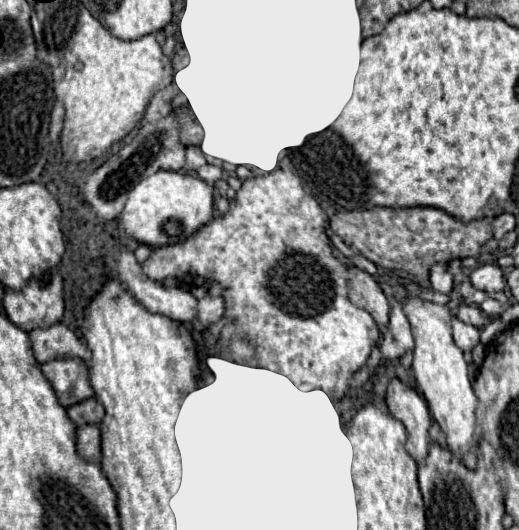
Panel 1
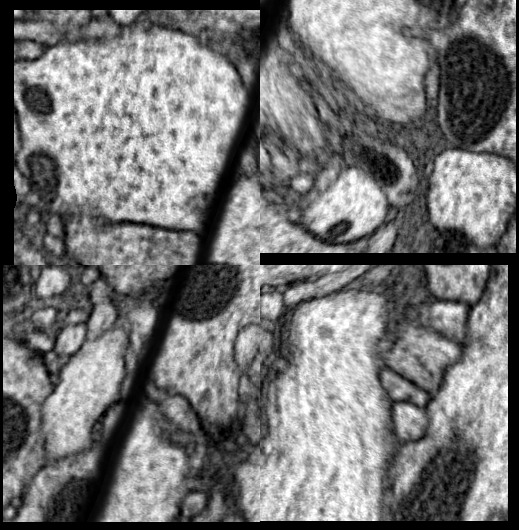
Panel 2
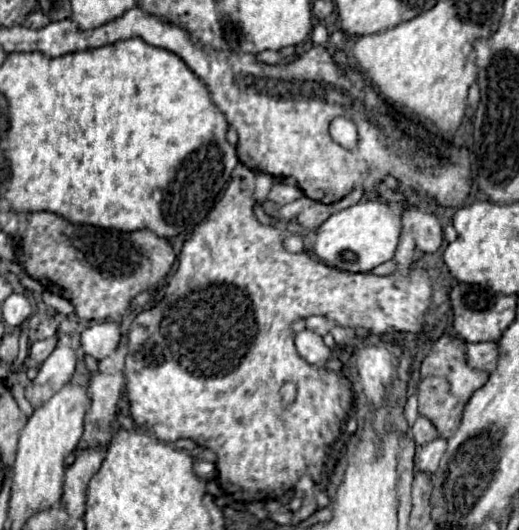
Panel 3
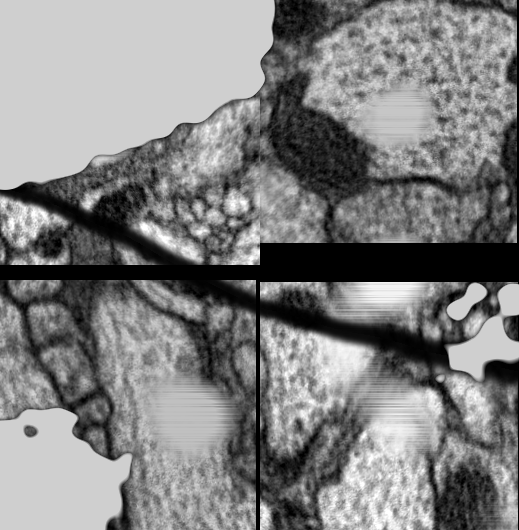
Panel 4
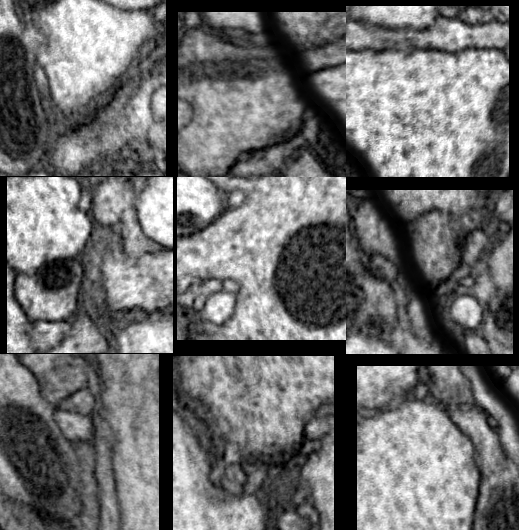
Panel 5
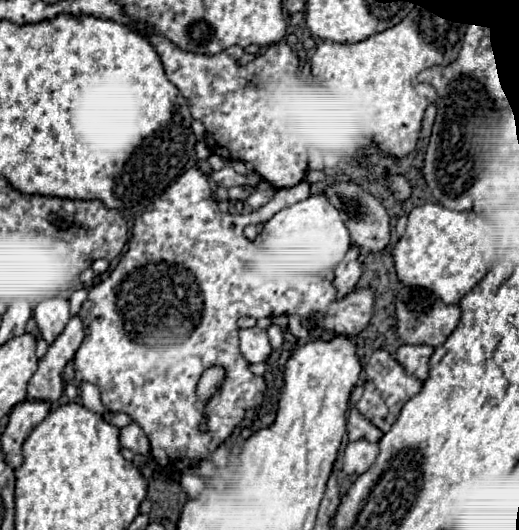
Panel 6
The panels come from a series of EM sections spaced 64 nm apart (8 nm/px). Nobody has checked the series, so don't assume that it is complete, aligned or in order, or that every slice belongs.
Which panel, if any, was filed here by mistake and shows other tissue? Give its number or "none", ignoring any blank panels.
none

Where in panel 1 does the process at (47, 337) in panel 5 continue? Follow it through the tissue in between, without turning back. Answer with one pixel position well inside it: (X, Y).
(60, 342)

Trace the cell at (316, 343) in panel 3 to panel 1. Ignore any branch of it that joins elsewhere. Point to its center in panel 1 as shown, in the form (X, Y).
(211, 309)

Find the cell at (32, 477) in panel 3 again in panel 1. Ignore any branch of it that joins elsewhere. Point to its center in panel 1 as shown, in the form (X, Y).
(439, 371)

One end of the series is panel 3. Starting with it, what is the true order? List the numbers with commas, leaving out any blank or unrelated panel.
3, 5, 6, 2, 4, 1

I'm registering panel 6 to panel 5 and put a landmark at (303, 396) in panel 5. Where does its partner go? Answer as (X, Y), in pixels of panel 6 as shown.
(151, 407)

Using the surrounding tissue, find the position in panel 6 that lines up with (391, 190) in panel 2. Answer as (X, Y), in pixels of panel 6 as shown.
(354, 230)

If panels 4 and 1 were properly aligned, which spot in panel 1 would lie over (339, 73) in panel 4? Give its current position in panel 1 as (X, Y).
(360, 89)

